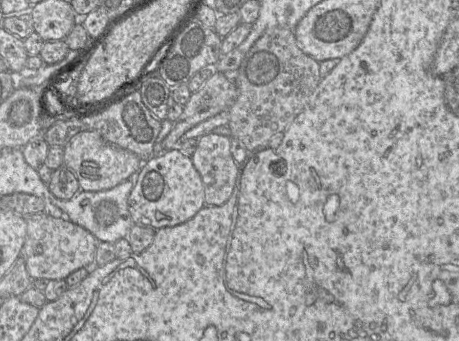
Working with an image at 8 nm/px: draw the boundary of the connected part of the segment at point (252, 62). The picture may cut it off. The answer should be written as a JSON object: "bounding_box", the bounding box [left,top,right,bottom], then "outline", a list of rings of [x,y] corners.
{"bounding_box":[228,27,321,152],"outline":[[[280,27],[267,30],[255,42],[242,60],[239,69],[231,77],[237,87],[237,97],[228,109],[230,137],[239,140],[248,152],[256,150],[281,134],[304,109],[321,80],[319,62],[301,50],[294,30]]]}

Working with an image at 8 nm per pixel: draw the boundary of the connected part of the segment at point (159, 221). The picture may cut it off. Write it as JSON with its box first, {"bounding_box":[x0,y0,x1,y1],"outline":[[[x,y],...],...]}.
{"bounding_box":[128,148,205,230],"outline":[[[179,148],[156,153],[144,161],[128,198],[128,209],[134,224],[155,230],[187,222],[205,205],[202,178],[195,169],[191,157]]]}

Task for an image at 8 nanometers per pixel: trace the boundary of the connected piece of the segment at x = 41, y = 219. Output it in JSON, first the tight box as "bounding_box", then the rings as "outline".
{"bounding_box":[21,212,99,281],"outline":[[[45,212],[26,216],[26,238],[21,249],[27,271],[34,281],[65,279],[74,271],[95,265],[96,249],[99,241],[85,228],[67,218],[56,218]]]}

